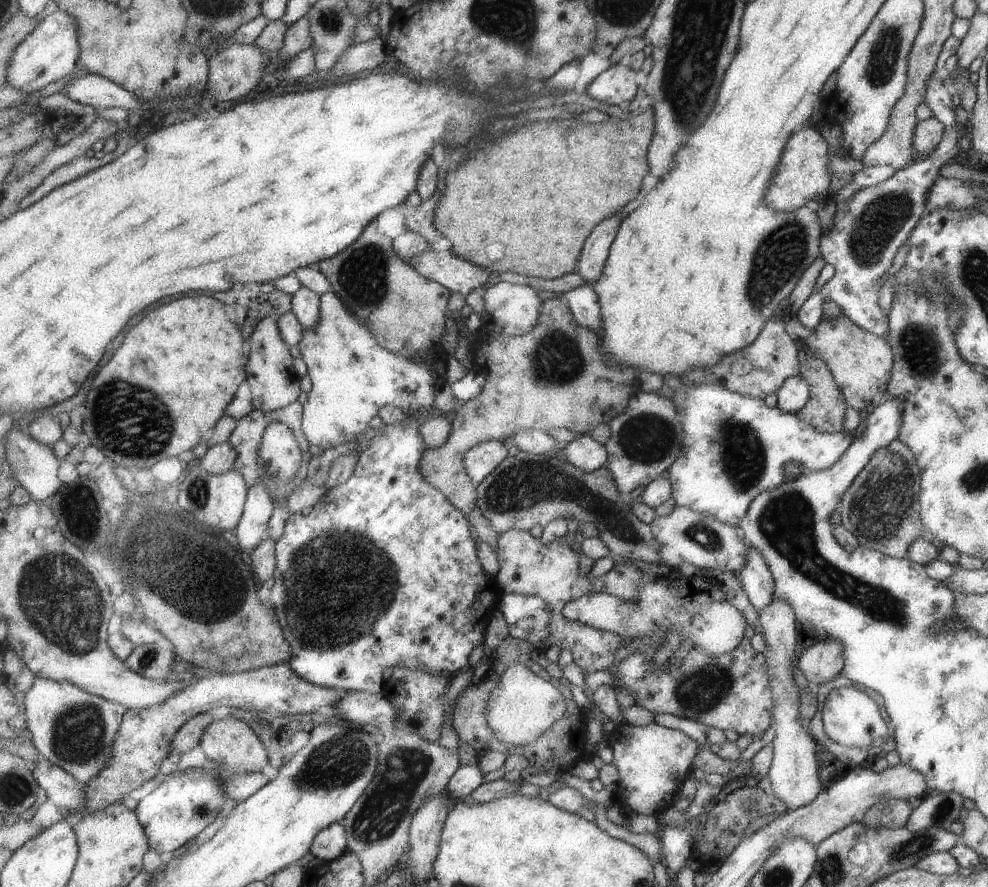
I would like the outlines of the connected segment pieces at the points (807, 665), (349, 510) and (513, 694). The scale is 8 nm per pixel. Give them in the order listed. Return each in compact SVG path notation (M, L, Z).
M823 640L802 651L797 660L797 670L801 672L809 686L817 687L834 679L842 672L845 661L841 644L837 640Z
M406 418L397 424L384 425L385 430L377 434L373 442L365 448L365 452L360 454L353 478L340 486L329 488L309 511L293 514L285 526L283 537L277 543L278 566L274 575L275 586L271 588L271 598L275 602L275 614L279 614L279 621L294 653L288 664L297 674L315 685L339 688L347 692L382 693L385 684L383 672L387 668L397 670L406 667L410 670L439 672L450 676L466 670L469 654L475 650L475 646L483 644L489 621L493 618L493 613L500 610L499 602L505 594L499 586L498 576L490 577L479 562L480 551L477 542L473 540L472 525L467 516L423 476L422 460L430 447L427 440L423 440L419 422Z
M523 664L507 668L499 688L493 690L488 701L487 722L495 738L503 743L519 746L536 744L545 732L549 732L565 716L568 708L566 698L557 686L543 680Z

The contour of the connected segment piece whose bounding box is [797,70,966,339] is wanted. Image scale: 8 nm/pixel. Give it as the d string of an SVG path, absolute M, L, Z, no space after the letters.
M935 70L931 72L921 98L921 102L931 110L933 117L945 126L941 142L929 156L917 158L906 167L895 171L887 180L869 188L861 188L847 202L836 204L831 226L827 233L823 234L819 244L822 252L820 258L833 266L835 274L814 294L809 294L797 310L797 320L801 326L815 329L823 301L832 301L839 306L842 315L859 328L886 338L889 321L883 310L877 306L880 286L875 282L887 272L895 253L918 225L926 210L927 195L930 194L931 187L941 178L943 166L951 163L952 159L961 153L957 139L966 134L963 126L955 124L955 108L952 108L950 100L952 90L941 75L942 73L936 73Z

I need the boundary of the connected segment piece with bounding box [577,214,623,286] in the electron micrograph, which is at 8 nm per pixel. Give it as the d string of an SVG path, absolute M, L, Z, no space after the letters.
M609 216L595 228L595 232L589 236L585 248L582 250L582 264L577 272L587 280L587 284L597 284L603 278L603 270L610 259L612 245L615 243L621 229L621 216Z

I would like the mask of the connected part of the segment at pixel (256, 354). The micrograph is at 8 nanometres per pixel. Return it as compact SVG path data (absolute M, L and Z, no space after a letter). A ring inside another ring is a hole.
M271 314L259 322L251 336L251 346L246 366L247 381L252 392L252 406L260 410L278 410L299 398L301 394L301 376L295 372L291 348L279 328L279 318Z

